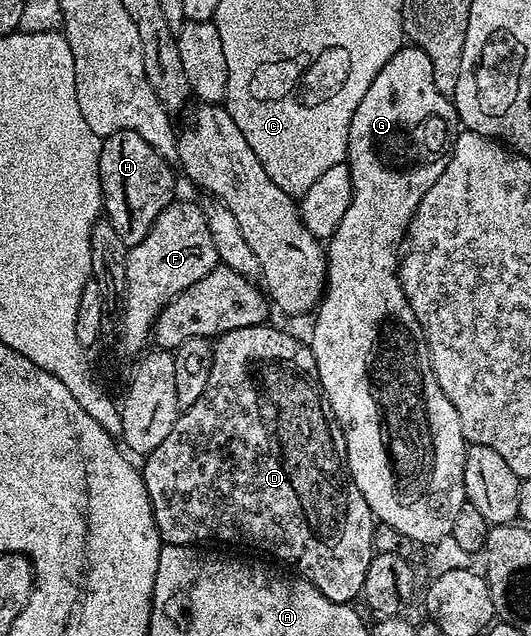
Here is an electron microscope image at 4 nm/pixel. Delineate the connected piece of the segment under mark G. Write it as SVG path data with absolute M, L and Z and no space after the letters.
M402 45L401 49L395 52L395 56L391 56L391 60L383 64L379 76L371 80L371 88L367 88L367 96L359 100L359 108L355 108L355 116L351 116L347 163L350 168L350 178L353 181L353 195L350 207L344 213L343 220L339 221L338 230L327 242L327 285L315 310L317 319L313 322L313 339L308 339L307 342L315 356L315 368L319 372L325 399L331 404L333 415L337 417L337 423L341 426L345 437L349 475L355 480L355 488L363 492L363 500L367 500L374 519L378 523L391 525L418 544L424 544L424 542L432 544L450 537L455 518L459 510L467 503L463 484L463 464L467 443L459 424L459 412L455 412L455 404L447 400L443 388L439 388L439 380L435 380L425 333L407 300L399 273L399 251L409 233L409 222L413 219L413 213L419 208L427 188L431 188L431 184L435 184L435 180L443 176L443 168L449 159L451 143L455 137L454 131L449 131L449 121L454 121L454 118L455 111L450 95L439 92L439 88L435 88L435 72L431 68L431 59L428 58L427 52L423 52L418 46Z

